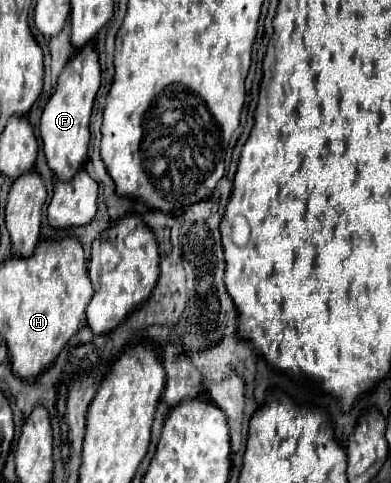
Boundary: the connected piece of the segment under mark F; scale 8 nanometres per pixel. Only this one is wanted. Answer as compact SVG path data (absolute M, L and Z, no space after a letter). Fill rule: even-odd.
M90 44L82 50L78 50L66 68L62 70L56 92L48 100L42 120L40 120L40 132L44 140L44 152L50 170L60 178L60 180L72 180L74 174L82 168L84 156L88 152L90 144L90 114L94 106L94 96L100 88L100 64L98 64L98 52Z

